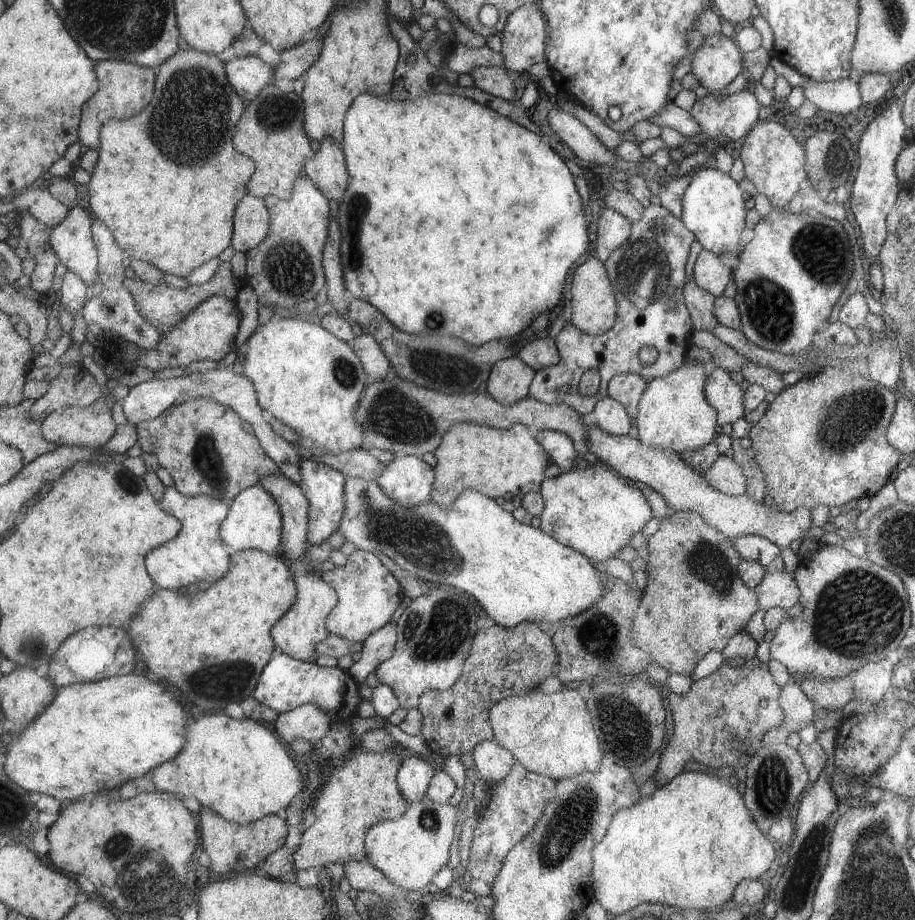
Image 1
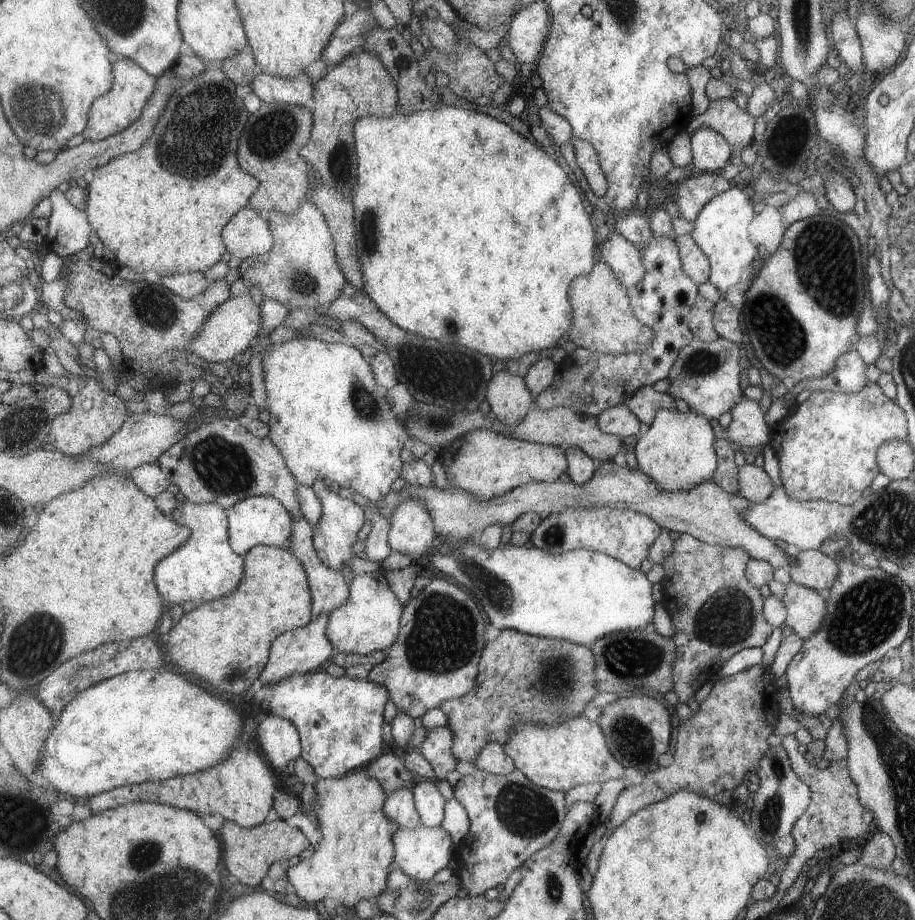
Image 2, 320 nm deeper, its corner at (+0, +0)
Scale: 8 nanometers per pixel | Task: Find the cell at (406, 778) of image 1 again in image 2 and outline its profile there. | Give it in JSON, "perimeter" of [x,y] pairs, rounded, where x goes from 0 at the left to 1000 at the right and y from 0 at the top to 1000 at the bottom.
{"perimeter":[[[439,857],[425,864],[420,882],[424,890],[434,895],[438,901],[452,901],[460,896],[451,858]]]}

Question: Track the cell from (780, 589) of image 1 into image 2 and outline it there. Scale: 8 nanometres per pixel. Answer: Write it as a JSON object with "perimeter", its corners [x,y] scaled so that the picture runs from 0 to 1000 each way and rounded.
{"perimeter":[[[844,629],[838,638],[843,648],[851,650],[858,659],[857,677],[860,686],[868,688],[877,697],[884,693],[889,687],[893,687],[902,667],[898,646],[866,632],[854,635]]]}

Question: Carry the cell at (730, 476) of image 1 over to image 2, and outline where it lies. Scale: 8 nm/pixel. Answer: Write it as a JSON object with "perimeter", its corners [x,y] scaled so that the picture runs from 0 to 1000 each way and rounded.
{"perimeter":[[[812,504],[805,517],[807,539],[813,540],[820,547],[839,543],[845,536],[845,526],[837,510],[824,505]]]}

